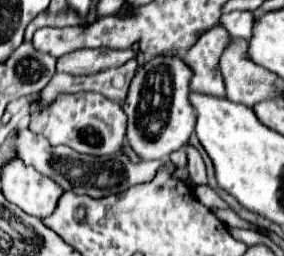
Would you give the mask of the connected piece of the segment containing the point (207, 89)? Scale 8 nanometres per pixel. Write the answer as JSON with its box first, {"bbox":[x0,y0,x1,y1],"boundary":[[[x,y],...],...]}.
{"bbox":[183,26,229,96],"boundary":[[[215,26],[183,54],[183,62],[193,70],[193,78],[189,82],[193,92],[225,96],[223,76],[219,72],[219,56],[225,48],[225,42],[229,42],[229,32],[221,26]]]}

